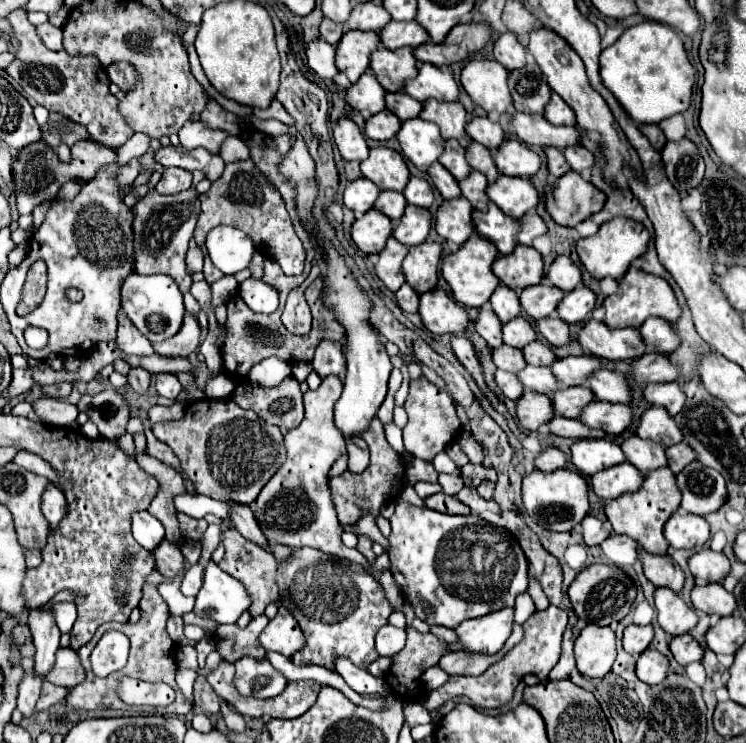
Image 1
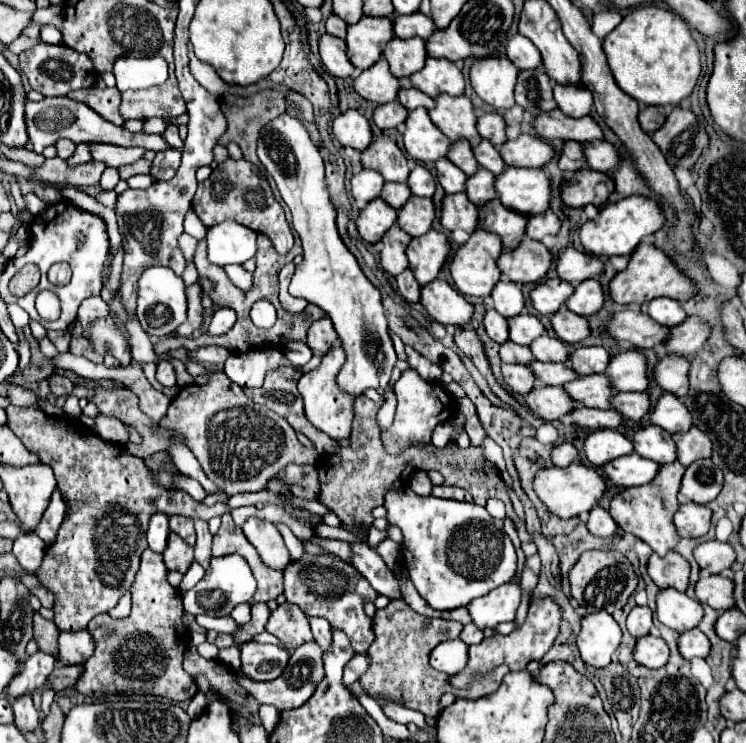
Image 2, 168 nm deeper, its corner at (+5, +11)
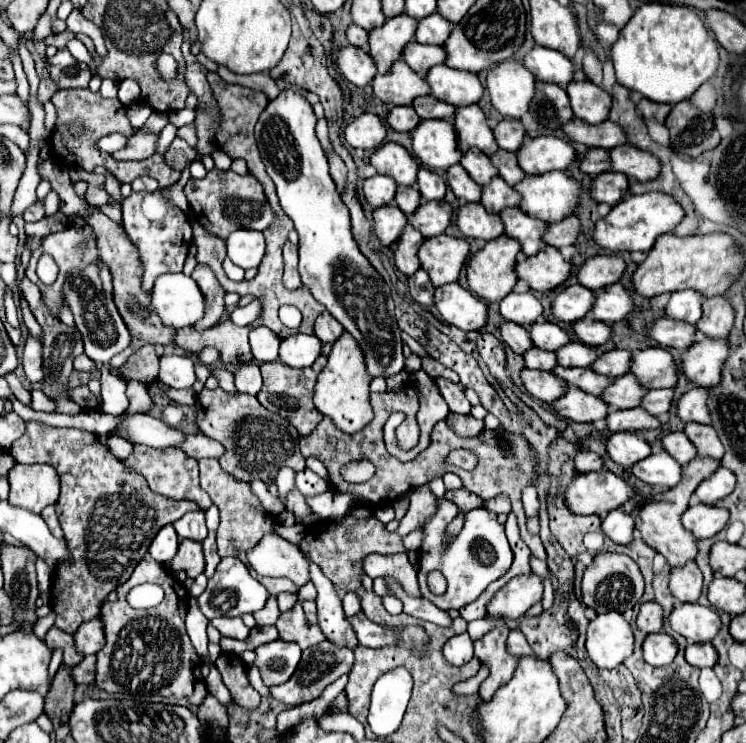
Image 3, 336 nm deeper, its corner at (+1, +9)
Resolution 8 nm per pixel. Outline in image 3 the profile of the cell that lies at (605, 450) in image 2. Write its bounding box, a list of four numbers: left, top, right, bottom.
[606,433,652,467]

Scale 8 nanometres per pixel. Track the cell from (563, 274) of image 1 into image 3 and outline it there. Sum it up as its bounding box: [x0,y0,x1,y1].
[578,255,626,291]

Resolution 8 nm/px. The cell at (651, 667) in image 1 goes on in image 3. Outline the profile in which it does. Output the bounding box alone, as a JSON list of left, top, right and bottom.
[644,633,676,667]

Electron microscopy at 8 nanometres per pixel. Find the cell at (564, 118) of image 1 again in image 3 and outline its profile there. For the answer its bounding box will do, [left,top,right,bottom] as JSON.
[566,81,612,125]

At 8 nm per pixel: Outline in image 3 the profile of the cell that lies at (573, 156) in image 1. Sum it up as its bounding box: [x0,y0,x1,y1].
[610,143,660,181]

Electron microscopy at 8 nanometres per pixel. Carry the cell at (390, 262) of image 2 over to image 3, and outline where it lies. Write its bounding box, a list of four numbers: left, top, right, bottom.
[394,225,424,275]

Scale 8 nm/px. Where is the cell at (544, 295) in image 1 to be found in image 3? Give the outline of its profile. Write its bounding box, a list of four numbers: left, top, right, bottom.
[552,283,594,323]

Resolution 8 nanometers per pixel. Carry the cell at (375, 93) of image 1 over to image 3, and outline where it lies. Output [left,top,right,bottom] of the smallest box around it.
[372,61,430,105]

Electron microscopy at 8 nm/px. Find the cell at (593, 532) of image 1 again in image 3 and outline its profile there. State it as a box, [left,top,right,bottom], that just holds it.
[602,509,634,545]

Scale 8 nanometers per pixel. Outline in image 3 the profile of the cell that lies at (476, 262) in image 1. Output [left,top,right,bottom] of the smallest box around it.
[468,235,520,303]

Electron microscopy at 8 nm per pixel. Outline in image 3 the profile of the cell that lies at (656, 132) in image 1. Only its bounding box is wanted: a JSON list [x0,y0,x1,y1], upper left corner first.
[638,99,670,121]

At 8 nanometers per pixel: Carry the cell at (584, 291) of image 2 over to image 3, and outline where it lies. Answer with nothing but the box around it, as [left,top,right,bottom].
[592,283,634,323]

